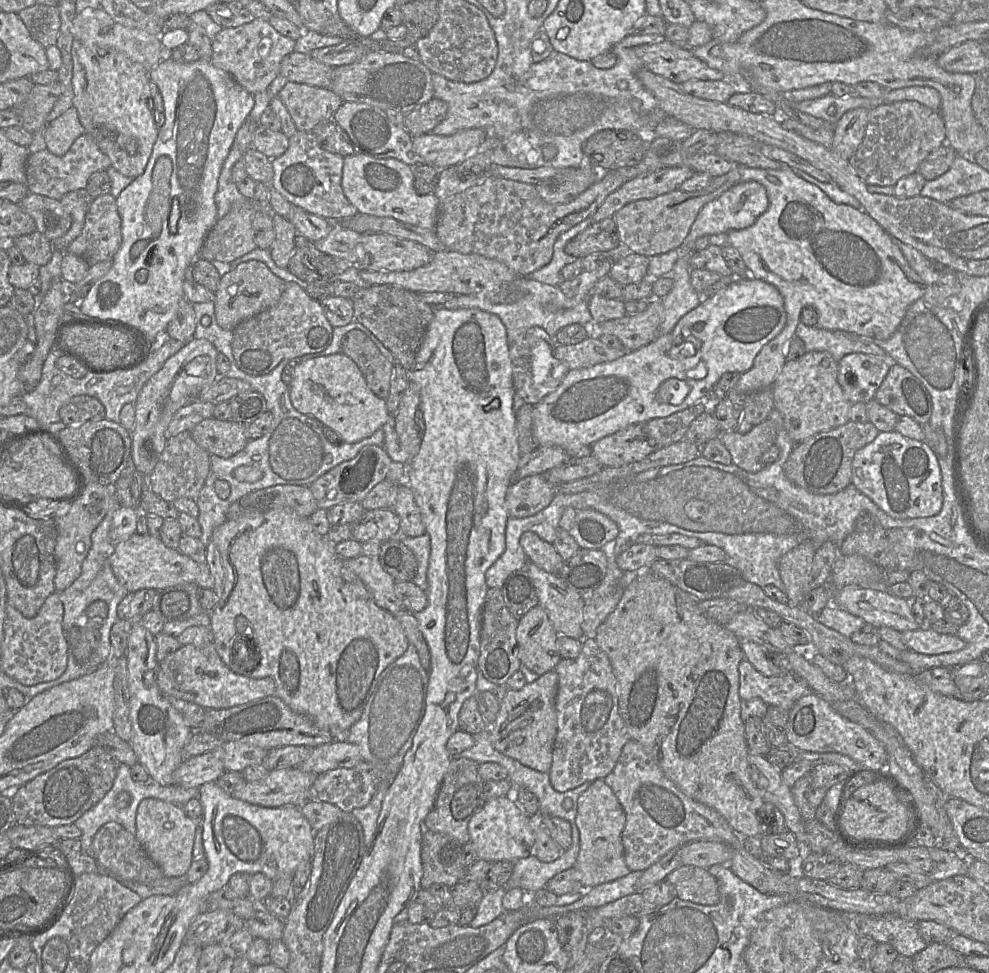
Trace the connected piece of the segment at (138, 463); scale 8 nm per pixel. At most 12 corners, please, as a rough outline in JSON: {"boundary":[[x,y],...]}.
{"boundary":[[193,338],[134,403],[131,457],[148,477],[175,413],[215,381],[218,351]]}

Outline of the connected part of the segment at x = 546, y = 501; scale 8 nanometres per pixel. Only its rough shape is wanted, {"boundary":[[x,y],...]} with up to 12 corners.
{"boundary":[[544,474],[513,481],[506,492],[511,517],[547,507],[557,494]]}

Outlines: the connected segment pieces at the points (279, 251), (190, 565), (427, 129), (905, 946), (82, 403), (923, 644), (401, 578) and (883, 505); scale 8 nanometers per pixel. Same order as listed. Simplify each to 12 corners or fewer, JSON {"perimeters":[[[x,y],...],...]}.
{"perimeters":[[[273,214],[275,239],[270,253],[287,268],[295,248],[295,226]],[[134,533],[110,565],[128,593],[181,583],[214,588],[198,563],[160,537]],[[432,98],[404,117],[412,136],[430,133],[448,105]],[[898,915],[862,917],[859,935],[912,957],[928,946],[917,923]],[[79,395],[60,408],[66,426],[105,419],[94,397]],[[929,624],[901,632],[908,649],[926,655],[966,646],[957,635],[935,632]],[[400,535],[381,543],[381,567],[396,582],[417,572],[413,552]],[[879,432],[852,483],[896,519],[942,509],[938,456]]]}

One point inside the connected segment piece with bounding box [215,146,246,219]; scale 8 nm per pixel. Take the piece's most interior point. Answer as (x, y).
(227, 193)

